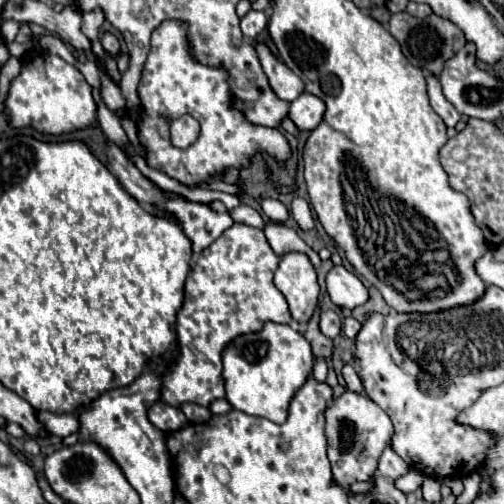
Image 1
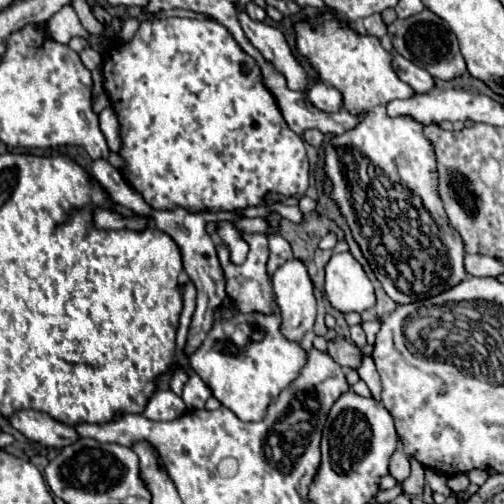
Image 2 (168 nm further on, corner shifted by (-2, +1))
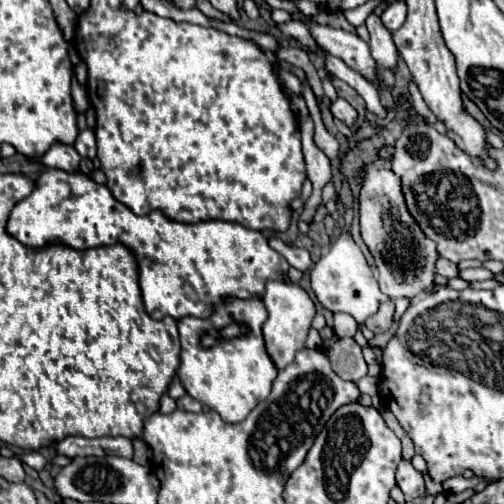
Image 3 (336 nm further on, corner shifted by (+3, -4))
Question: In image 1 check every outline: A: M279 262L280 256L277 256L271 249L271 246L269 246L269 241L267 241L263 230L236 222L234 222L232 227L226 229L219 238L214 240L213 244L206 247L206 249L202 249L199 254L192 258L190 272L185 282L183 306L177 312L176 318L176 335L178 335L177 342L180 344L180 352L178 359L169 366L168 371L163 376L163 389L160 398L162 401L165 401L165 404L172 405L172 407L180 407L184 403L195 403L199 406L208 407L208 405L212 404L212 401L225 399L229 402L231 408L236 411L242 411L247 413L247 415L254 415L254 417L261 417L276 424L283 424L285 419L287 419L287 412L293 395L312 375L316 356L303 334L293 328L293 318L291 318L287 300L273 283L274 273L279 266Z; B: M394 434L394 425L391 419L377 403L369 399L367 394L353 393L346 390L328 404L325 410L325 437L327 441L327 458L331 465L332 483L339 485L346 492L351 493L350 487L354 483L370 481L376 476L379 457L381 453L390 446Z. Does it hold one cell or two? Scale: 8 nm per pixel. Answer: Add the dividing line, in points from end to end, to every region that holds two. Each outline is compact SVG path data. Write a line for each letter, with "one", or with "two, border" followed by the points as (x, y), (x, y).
A: two, border (291, 325), (268, 320), (259, 330), (235, 336), (222, 349), (220, 377), (224, 398)
B: one

